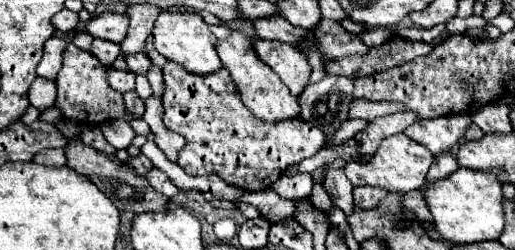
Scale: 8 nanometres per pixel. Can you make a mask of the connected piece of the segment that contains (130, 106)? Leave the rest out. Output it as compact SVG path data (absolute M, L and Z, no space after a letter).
M126 91L124 93L124 103L126 103L126 109L134 115L134 117L140 117L144 113L144 101L138 97L136 91Z

